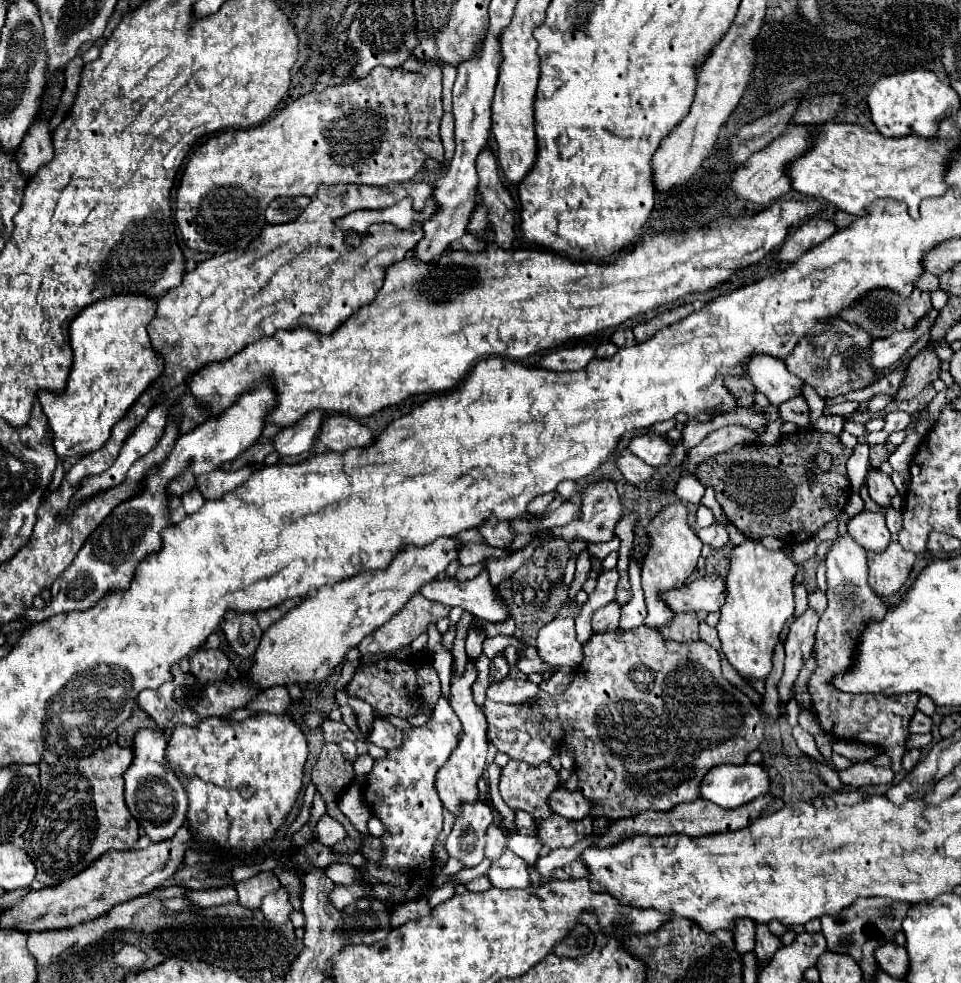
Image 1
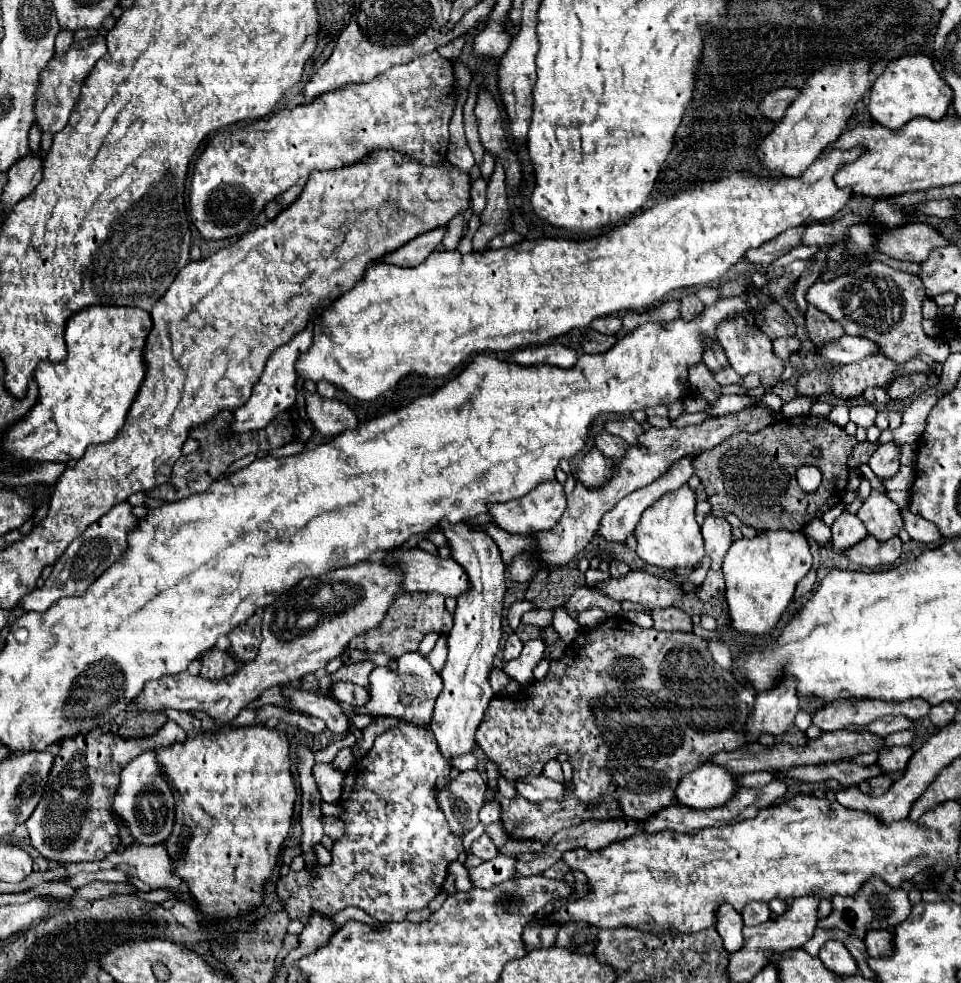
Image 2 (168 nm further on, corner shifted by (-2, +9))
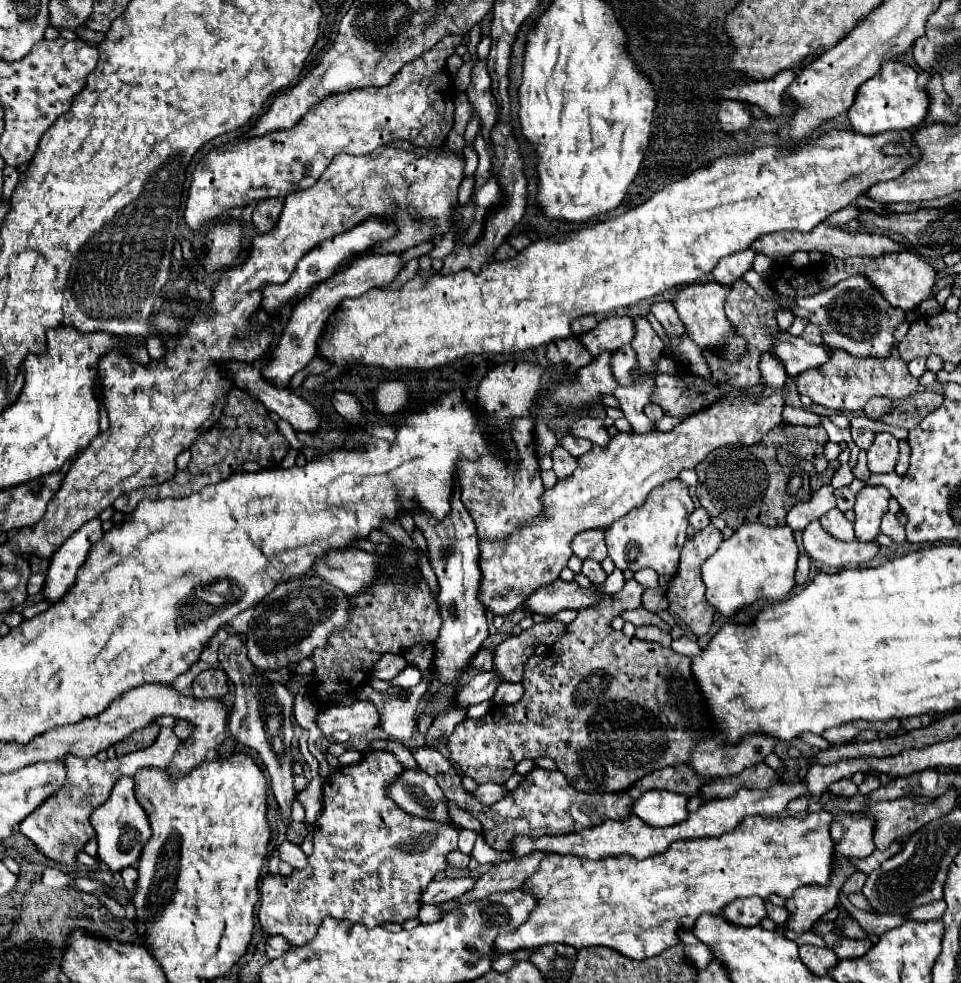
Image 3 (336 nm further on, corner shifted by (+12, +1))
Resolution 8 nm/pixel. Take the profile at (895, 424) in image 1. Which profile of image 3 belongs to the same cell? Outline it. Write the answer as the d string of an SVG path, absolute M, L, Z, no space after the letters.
M851 429L851 435L853 435L853 443L859 449L869 449L869 445L873 443L873 437L875 437L873 431L865 431L865 429Z

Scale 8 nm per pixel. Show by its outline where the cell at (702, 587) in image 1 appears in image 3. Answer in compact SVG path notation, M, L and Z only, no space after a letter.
M553 581L549 585L545 585L543 589L533 591L525 601L523 607L529 613L535 615L555 615L561 609L581 609L581 607L589 607L597 601L597 595L593 589L583 589L579 587L575 581Z

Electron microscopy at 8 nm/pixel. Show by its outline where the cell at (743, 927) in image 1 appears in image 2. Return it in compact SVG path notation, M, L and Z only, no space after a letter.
M727 903L717 909L717 931L723 937L725 949L729 953L735 953L743 947L743 919Z

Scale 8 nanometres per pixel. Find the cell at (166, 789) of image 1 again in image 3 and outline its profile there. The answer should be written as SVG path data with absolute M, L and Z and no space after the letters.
M121 777L115 783L111 797L93 811L91 825L95 827L95 833L97 833L97 847L99 847L97 857L99 857L99 861L103 861L109 867L109 871L113 871L113 873L121 871L125 867L133 867L139 861L141 849L151 835L151 827L149 827L145 811L141 809L141 805L137 803L137 799L133 795L131 777Z

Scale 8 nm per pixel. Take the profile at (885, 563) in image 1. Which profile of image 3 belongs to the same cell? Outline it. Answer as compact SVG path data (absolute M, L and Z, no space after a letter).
M811 521L805 527L803 545L811 559L827 563L829 567L843 567L849 563L861 565L861 563L871 561L879 551L875 541L871 541L871 543L837 541L833 535L825 533L825 529L821 527L819 521Z

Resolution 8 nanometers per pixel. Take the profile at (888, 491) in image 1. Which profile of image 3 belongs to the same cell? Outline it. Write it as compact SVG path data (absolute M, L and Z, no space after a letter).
M877 433L873 445L867 449L867 457L869 457L869 471L871 473L891 473L895 467L899 455L899 441L891 435L891 433Z

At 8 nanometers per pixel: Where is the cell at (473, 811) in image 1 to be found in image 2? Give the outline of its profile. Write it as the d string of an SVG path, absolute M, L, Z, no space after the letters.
M479 771L459 773L445 791L435 789L439 807L443 809L451 831L459 837L469 833L479 823L479 811L485 805L487 783Z

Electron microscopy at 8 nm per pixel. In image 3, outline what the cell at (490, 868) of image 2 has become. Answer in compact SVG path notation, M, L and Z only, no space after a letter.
M441 879L441 881L431 881L427 887L425 887L425 893L421 893L421 903L445 903L445 901L451 901L451 899L457 899L461 897L463 893L467 893L471 887L475 885L475 879Z

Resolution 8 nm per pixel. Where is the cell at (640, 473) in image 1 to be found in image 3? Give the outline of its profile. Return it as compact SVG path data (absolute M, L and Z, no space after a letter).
M565 435L565 437L559 441L559 445L563 445L563 449L567 449L573 457L581 457L583 453L587 453L587 451L593 447L591 441L577 439L577 437L573 437L573 435Z

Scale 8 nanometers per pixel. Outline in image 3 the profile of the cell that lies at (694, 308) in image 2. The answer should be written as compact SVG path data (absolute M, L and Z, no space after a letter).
M663 301L663 303L653 303L651 305L651 313L655 315L655 319L663 325L663 329L669 333L669 335L685 335L685 325L681 323L675 307L669 303L669 301Z

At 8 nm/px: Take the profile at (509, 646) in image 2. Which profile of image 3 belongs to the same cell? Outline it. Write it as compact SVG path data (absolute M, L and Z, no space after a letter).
M479 649L475 653L475 657L471 657L471 665L477 671L491 671L491 667L493 667L493 653L489 649Z

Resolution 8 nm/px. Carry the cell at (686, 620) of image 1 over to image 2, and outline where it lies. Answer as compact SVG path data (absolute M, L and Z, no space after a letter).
M677 607L655 609L651 615L653 615L653 621L655 621L653 627L659 629L659 631L693 631L691 617Z

